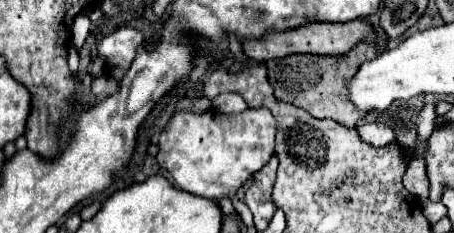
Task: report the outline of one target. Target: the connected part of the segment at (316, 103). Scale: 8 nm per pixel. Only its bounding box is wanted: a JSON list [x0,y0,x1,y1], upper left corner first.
[267,43,377,127]

